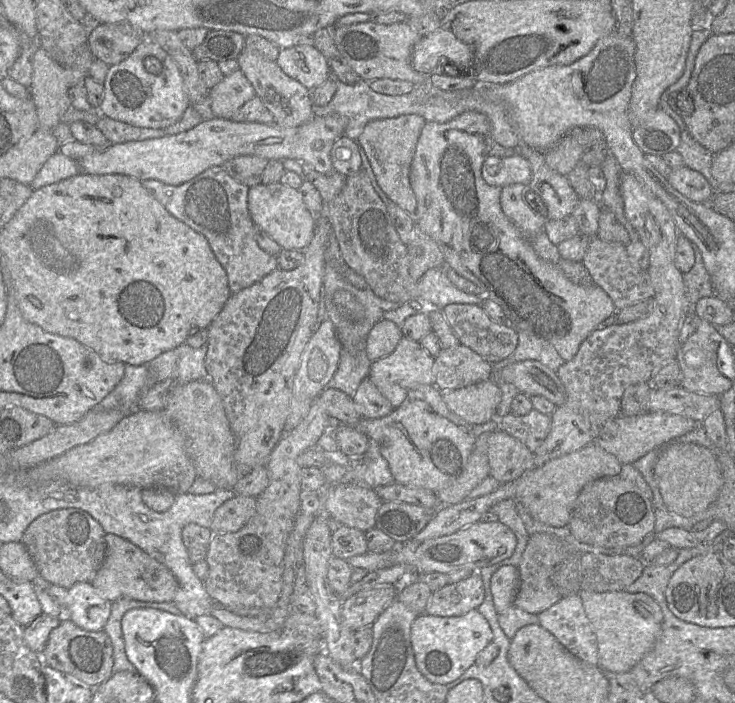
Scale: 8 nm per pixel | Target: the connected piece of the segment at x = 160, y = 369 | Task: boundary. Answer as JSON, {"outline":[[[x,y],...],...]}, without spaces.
{"outline":[[[183,343],[174,349],[164,352],[147,365],[130,365],[125,364],[124,375],[116,387],[93,409],[119,409],[126,413],[135,411],[139,396],[146,390],[146,385],[149,388],[155,383],[165,380],[173,380],[175,382],[188,382],[192,380],[207,380],[207,372],[204,365],[204,360],[207,352],[207,346],[202,345],[200,348],[191,348]]]}

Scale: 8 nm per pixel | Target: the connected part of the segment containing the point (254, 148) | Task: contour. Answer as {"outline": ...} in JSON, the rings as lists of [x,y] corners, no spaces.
{"outline":[[[336,114],[314,116],[308,122],[291,128],[213,117],[180,134],[96,149],[78,160],[78,164],[81,173],[85,174],[121,174],[139,181],[158,180],[172,186],[183,184],[211,167],[223,166],[242,155],[278,161],[293,159],[320,174],[331,174],[336,172],[332,166],[331,149],[337,139],[344,135],[347,123],[346,117]]]}

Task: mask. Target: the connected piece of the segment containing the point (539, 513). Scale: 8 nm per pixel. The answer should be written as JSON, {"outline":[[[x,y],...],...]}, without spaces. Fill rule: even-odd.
{"outline":[[[592,442],[575,452],[552,459],[541,467],[527,470],[517,479],[514,499],[522,504],[535,520],[554,527],[566,526],[570,520],[575,500],[582,488],[595,479],[619,475],[621,467],[622,464],[617,457]]]}

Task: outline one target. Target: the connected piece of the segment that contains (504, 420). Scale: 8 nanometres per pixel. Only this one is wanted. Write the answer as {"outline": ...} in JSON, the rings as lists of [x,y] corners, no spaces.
{"outline":[[[532,409],[525,415],[507,413],[498,419],[498,429],[520,440],[532,452],[547,437],[551,427],[551,415]]]}

